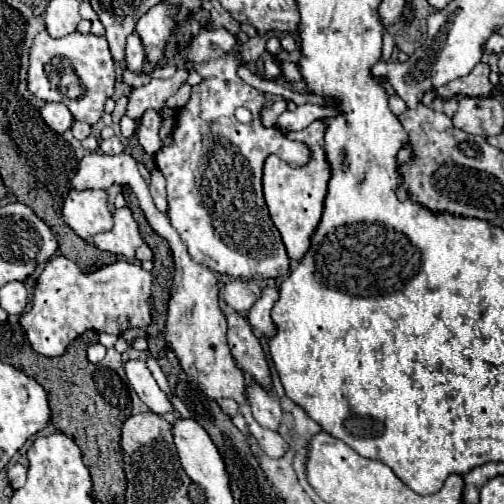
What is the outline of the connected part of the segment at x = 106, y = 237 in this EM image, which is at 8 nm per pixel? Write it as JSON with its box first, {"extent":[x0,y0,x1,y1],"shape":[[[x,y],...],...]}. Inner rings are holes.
{"extent":[94,207,142,259],"shape":[[[128,207],[114,211],[114,227],[106,233],[98,233],[94,237],[94,245],[102,251],[110,251],[116,255],[124,255],[128,259],[134,257],[134,251],[142,245],[138,223],[132,217]]]}

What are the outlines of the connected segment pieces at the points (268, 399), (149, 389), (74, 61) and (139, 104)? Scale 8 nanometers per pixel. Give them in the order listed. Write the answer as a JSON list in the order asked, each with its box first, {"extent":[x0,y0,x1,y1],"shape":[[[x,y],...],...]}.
[{"extent":[246,381,282,431],"shape":[[[250,381],[246,385],[246,397],[252,409],[252,417],[266,429],[276,431],[278,423],[282,419],[282,409],[278,405],[278,401],[256,381]]]},{"extent":[124,359,172,413],"shape":[[[128,359],[124,363],[124,371],[126,371],[126,377],[128,377],[130,385],[134,387],[138,397],[150,407],[150,411],[154,411],[154,413],[168,413],[168,411],[172,411],[172,403],[160,391],[160,387],[156,385],[156,381],[154,381],[154,377],[148,371],[144,361]]]},{"extent":[28,31,114,125],"shape":[[[42,31],[34,39],[28,67],[30,93],[44,101],[62,101],[76,121],[84,121],[88,125],[100,121],[104,103],[114,93],[114,81],[114,59],[104,37],[96,37],[92,33],[80,35],[76,31],[74,35],[52,39],[48,31]]]},{"extent":[126,69,188,121],"shape":[[[180,69],[170,79],[152,79],[146,87],[134,89],[132,93],[126,95],[128,97],[126,115],[138,121],[146,109],[160,109],[160,103],[164,103],[170,95],[174,95],[178,87],[186,81],[186,77],[188,77],[188,71]]]}]

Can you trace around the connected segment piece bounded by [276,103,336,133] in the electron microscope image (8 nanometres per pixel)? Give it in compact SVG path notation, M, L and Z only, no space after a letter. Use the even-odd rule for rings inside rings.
M306 103L306 105L300 105L296 111L284 111L280 117L278 117L278 127L288 133L288 131L302 131L306 129L310 123L314 123L316 119L320 117L326 117L326 115L334 115L336 111L330 109L330 107L322 107L322 105L312 105L312 103Z

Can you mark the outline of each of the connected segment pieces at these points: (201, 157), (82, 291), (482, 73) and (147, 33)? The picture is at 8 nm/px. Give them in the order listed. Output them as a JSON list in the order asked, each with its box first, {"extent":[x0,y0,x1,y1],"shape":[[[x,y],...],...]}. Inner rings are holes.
[{"extent":[156,27,310,279],"shape":[[[202,27],[198,35],[194,35],[184,47],[178,45],[178,51],[184,55],[184,61],[190,63],[190,67],[202,77],[202,81],[192,87],[192,95],[188,99],[190,105],[178,111],[176,127],[172,131],[172,145],[164,145],[156,153],[156,167],[166,177],[170,225],[178,231],[180,239],[188,247],[190,259],[208,267],[214,273],[240,279],[286,277],[290,271],[288,269],[290,259],[286,255],[280,233],[274,227],[264,201],[262,169],[266,157],[272,153],[278,153],[280,159],[294,159],[294,165],[306,163],[310,153],[300,143],[288,141],[276,125],[274,127],[262,125],[262,109],[266,107],[266,95],[238,77],[238,67],[246,63],[240,61],[240,43],[236,35],[232,35],[224,27],[216,29]],[[210,43],[216,43],[218,49],[212,51],[208,47]],[[236,107],[248,107],[254,115],[254,123],[240,125],[234,117]]]},{"extent":[20,255,152,357],"shape":[[[56,255],[38,277],[32,309],[20,317],[20,325],[36,353],[56,357],[86,329],[120,335],[128,327],[146,327],[150,323],[150,287],[152,275],[138,263],[118,261],[84,273],[74,261]]]},{"extent":[436,61,492,99],"shape":[[[480,61],[476,65],[476,69],[470,71],[470,75],[464,75],[460,79],[450,81],[444,87],[438,87],[436,97],[442,97],[442,99],[450,99],[450,97],[458,97],[458,95],[460,97],[486,97],[492,91],[488,75],[490,75],[488,63]]]},{"extent":[136,3,176,65],"shape":[[[158,3],[146,15],[142,15],[136,25],[142,45],[146,49],[146,57],[152,65],[156,65],[162,59],[166,41],[168,41],[172,29],[176,27],[174,13],[176,11],[172,9],[172,5]]]}]

